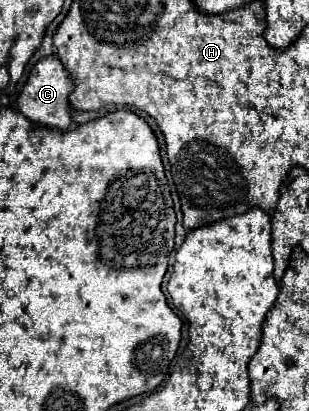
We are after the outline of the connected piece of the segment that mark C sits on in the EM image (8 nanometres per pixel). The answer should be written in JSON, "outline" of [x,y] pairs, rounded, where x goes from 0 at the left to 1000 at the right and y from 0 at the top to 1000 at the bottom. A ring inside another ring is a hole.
{"outline":[[[175,134],[142,139],[97,168],[91,197],[58,236],[58,265],[110,299],[142,299],[142,304],[162,304],[175,314],[214,319],[233,304],[227,251],[220,251],[220,231],[233,226],[233,212],[239,212],[239,197],[220,182],[214,163],[194,153],[194,144]]]}

